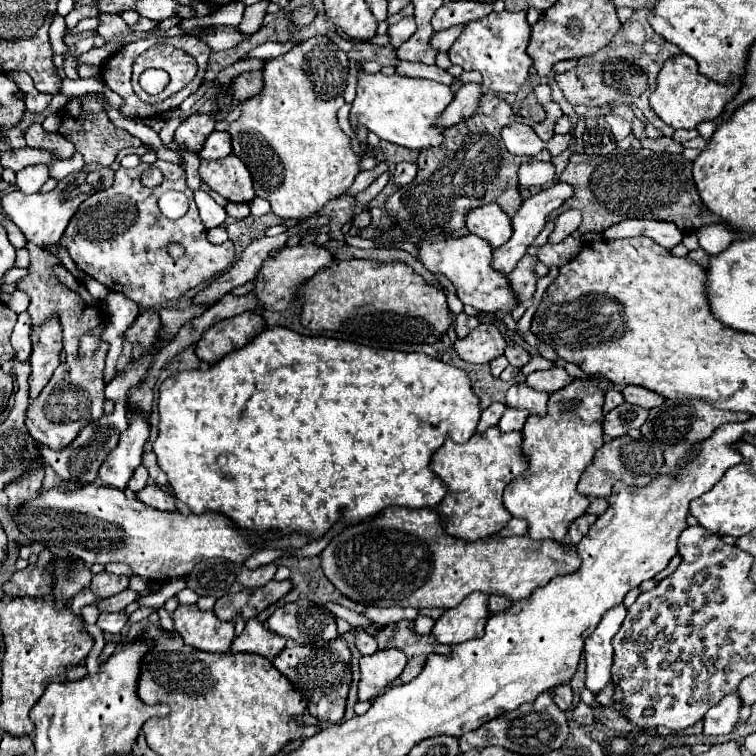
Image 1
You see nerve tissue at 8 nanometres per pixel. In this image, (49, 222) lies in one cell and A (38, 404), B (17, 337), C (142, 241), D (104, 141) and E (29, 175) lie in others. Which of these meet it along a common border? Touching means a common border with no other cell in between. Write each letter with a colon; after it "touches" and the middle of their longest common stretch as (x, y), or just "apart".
A: touches (35, 244)
B: apart
C: touches (83, 201)
D: touches (99, 164)
E: touches (24, 192)

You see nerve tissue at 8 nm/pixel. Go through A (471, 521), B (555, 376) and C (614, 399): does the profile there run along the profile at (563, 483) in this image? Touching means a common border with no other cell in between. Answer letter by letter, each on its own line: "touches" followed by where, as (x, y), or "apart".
A: touches (515, 477)
B: touches (563, 387)
C: touches (603, 403)

